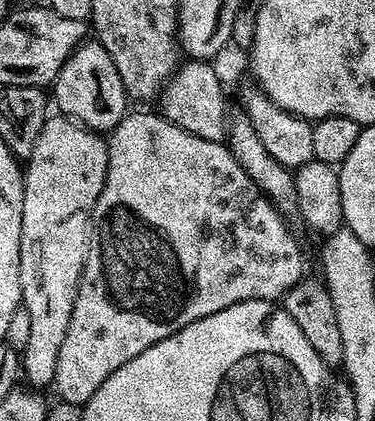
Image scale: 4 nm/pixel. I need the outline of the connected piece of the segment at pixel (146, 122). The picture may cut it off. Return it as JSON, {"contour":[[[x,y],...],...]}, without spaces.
{"contour":[[[127,112],[121,123],[108,134],[108,175],[104,179],[104,191],[100,191],[100,199],[96,199],[92,214],[92,244],[86,254],[84,271],[78,284],[76,303],[72,307],[72,320],[68,322],[68,331],[64,335],[64,343],[60,346],[60,355],[56,355],[56,375],[52,389],[53,392],[58,392],[56,397],[60,401],[85,405],[88,399],[92,399],[92,395],[96,395],[96,387],[100,387],[100,383],[104,383],[104,379],[108,379],[112,371],[120,371],[120,367],[136,359],[140,351],[148,351],[148,347],[168,339],[168,335],[188,327],[188,323],[226,309],[229,305],[248,300],[277,302],[291,285],[301,281],[304,276],[302,249],[286,226],[289,225],[287,218],[283,217],[278,208],[258,189],[256,183],[244,171],[244,167],[236,163],[229,148],[220,141],[200,139],[200,135],[192,135],[176,127],[157,112],[154,113]]]}

